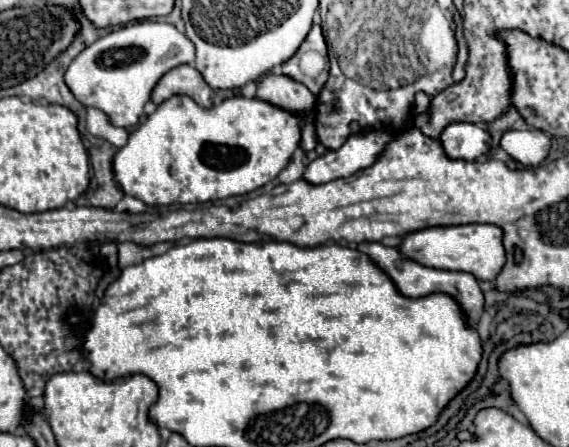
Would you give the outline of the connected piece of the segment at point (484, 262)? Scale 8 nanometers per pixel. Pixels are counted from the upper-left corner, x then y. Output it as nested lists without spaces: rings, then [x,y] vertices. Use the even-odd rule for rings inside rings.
[[[459,224],[459,226],[431,226],[431,228],[423,228],[423,230],[415,230],[411,234],[405,234],[401,238],[399,244],[399,252],[409,258],[415,260],[423,266],[431,266],[431,268],[443,268],[443,270],[461,270],[461,272],[469,272],[473,274],[477,280],[489,280],[493,282],[497,278],[497,274],[501,272],[503,264],[505,264],[505,248],[503,248],[503,230],[493,226],[493,224]]]

